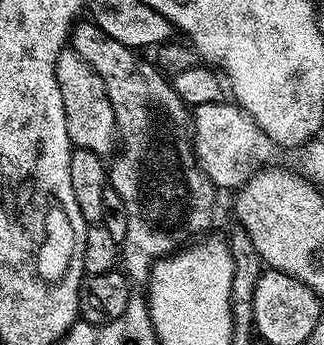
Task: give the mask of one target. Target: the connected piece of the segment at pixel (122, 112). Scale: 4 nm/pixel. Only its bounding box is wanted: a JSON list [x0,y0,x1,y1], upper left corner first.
[68,18,216,285]

